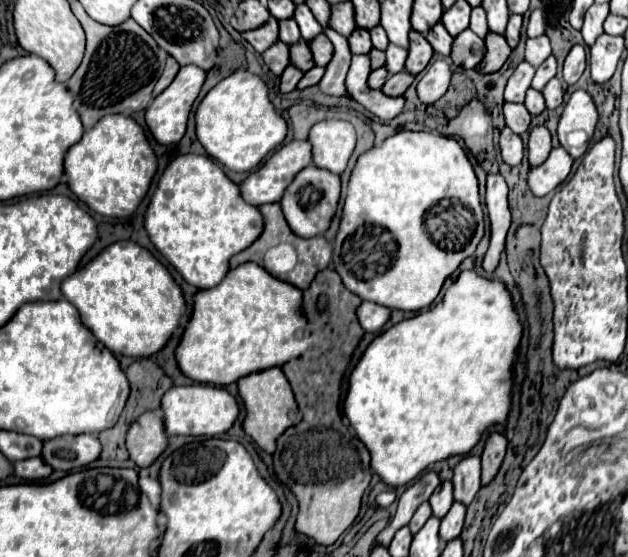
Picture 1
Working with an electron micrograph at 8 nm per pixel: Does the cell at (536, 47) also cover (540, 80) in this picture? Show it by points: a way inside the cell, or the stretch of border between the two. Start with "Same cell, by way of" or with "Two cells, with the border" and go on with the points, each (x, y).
Two cells, with the border (536, 69), (538, 68), (538, 65), (543, 64), (543, 62), (545, 62), (545, 60), (547, 60), (547, 58), (549, 58), (549, 56), (552, 55)

